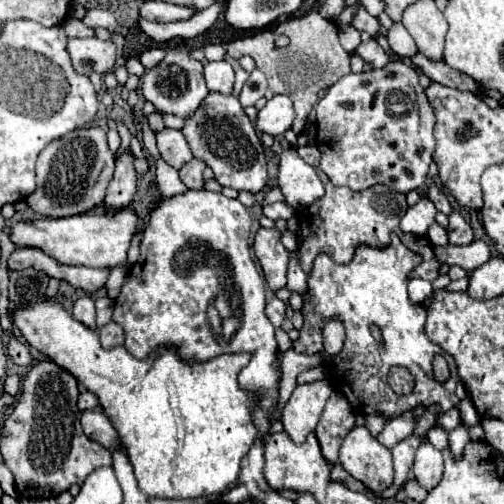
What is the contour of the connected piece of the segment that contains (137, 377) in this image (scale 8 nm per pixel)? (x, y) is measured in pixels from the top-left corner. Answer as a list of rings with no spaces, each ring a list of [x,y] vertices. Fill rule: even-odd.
[[[43,300],[35,306],[15,310],[13,320],[31,346],[71,372],[89,392],[97,394],[99,404],[123,440],[139,488],[145,496],[173,500],[219,496],[237,480],[241,456],[249,452],[249,444],[253,444],[257,436],[257,428],[251,420],[253,400],[249,400],[237,384],[237,374],[249,362],[249,354],[223,354],[197,364],[181,360],[175,348],[159,348],[151,352],[149,358],[137,360],[123,346],[103,350],[97,332],[73,320],[73,316],[55,300]]]

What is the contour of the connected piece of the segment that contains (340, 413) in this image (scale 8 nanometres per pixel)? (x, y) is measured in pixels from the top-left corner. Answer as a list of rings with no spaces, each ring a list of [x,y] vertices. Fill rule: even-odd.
[[[331,396],[315,428],[321,454],[329,464],[337,464],[341,442],[353,426],[355,426],[355,416],[351,412],[349,402],[343,396]]]

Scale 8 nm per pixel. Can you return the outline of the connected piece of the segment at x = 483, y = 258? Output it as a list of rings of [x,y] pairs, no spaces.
[[[473,240],[467,246],[433,246],[443,264],[457,264],[467,272],[483,266],[491,258],[491,248],[483,240]]]

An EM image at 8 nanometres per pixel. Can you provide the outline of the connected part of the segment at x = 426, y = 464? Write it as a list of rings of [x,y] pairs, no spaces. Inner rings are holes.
[[[425,442],[419,446],[419,450],[415,454],[413,474],[425,490],[433,490],[441,482],[441,478],[443,478],[443,456],[431,442]]]

